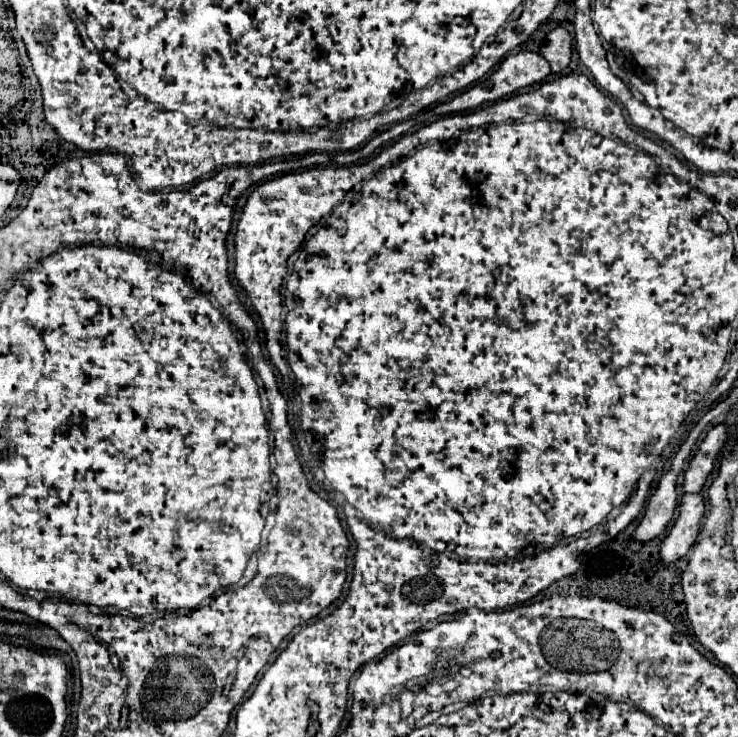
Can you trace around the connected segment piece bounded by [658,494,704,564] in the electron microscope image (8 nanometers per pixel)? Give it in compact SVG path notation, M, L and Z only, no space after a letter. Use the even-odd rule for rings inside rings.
M682 494L678 512L680 514L672 530L660 542L660 548L658 548L658 556L666 564L682 558L690 550L690 546L696 542L698 524L704 514L704 498L700 494Z

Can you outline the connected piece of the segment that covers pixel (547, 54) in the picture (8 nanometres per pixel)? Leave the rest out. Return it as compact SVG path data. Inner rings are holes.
M564 28L552 30L546 36L546 44L542 44L540 54L548 60L552 72L564 70L572 56L572 36Z

